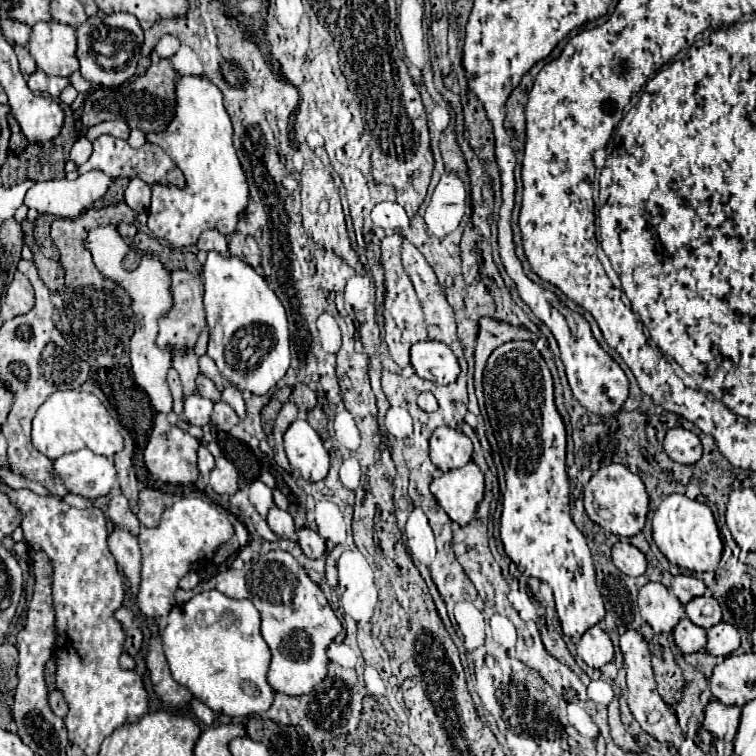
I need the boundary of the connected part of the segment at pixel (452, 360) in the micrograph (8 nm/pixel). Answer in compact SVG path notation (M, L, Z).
M434 340L416 342L410 350L410 362L420 378L434 384L450 384L460 374L454 352L446 344Z

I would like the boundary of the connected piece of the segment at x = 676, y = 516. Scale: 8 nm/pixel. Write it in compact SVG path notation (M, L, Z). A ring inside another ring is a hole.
M670 494L662 500L652 518L652 534L660 552L668 558L670 564L692 570L706 572L716 570L722 556L722 538L714 520L712 510L698 500L690 500L684 494Z

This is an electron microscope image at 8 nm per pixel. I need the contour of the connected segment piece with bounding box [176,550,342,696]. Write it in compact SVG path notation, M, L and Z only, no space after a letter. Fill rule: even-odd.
M272 550L260 560L246 562L244 568L228 568L210 580L200 582L192 590L176 590L176 602L188 602L202 590L220 590L230 598L248 598L262 616L262 636L272 650L268 668L268 684L288 696L310 694L328 676L326 650L330 642L342 632L342 624L330 608L324 592L310 580L300 562L284 550ZM292 642L292 656L290 656Z

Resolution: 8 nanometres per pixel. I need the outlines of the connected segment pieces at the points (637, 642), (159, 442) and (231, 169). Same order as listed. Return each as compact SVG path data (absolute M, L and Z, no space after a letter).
M628 630L620 636L620 650L624 656L624 670L626 670L626 682L628 682L628 706L634 714L634 718L638 720L638 724L642 726L644 732L654 736L658 742L670 746L672 736L682 736L682 732L680 732L674 710L670 710L670 706L660 698L660 694L656 690L654 672L650 666L648 644L644 642L644 638L636 630Z
M156 414L154 416L154 428L150 432L148 444L144 448L144 464L148 468L148 472L154 478L160 478L162 482L168 484L190 484L196 482L198 478L198 466L196 466L196 452L198 452L200 442L190 436L188 432L170 426L170 422L166 420L166 414Z
M180 76L176 84L176 116L162 134L146 138L158 144L176 162L186 178L186 188L152 186L152 206L148 210L148 228L156 238L170 242L174 248L186 248L198 242L206 230L218 230L232 236L238 220L248 208L248 182L236 150L232 146L232 124L222 104L222 92L206 78Z

